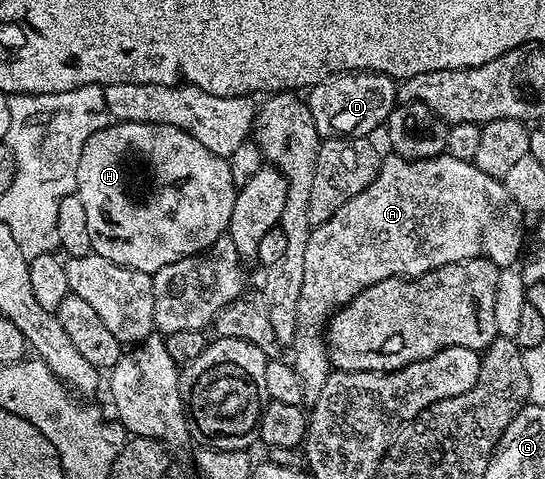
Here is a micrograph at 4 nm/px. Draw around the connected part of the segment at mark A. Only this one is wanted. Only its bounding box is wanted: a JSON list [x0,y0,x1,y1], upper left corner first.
[290,155,526,403]

